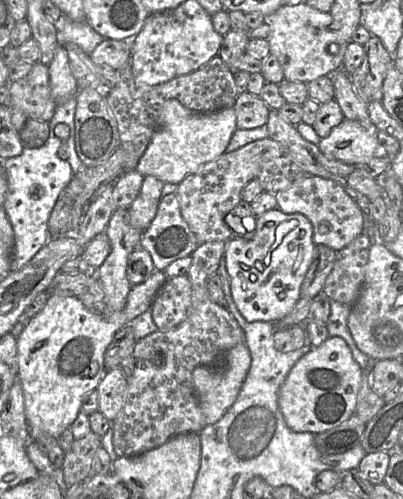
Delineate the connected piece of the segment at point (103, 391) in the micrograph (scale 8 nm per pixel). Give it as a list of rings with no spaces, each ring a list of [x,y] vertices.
[[[120,367],[108,371],[97,386],[98,410],[113,421],[121,411],[127,395],[127,379]]]

